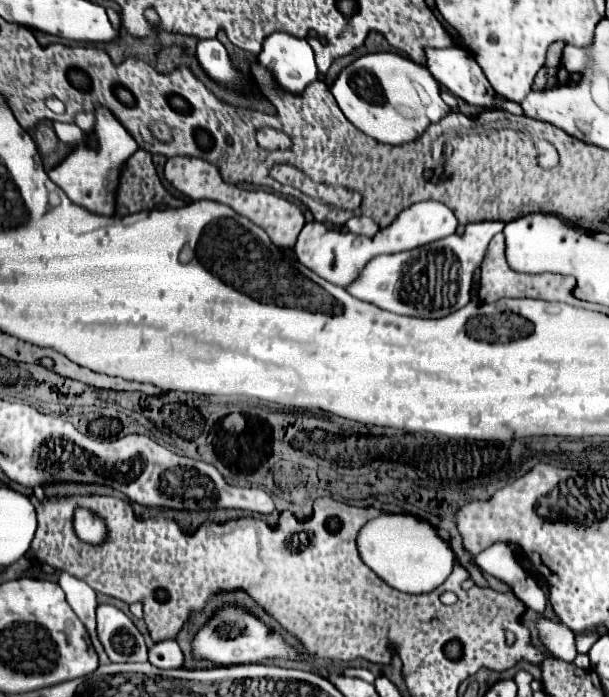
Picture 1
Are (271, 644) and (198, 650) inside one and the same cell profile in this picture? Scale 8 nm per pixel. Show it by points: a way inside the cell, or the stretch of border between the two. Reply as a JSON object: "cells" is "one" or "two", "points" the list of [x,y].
{"cells":"one","points":[[235,645]]}

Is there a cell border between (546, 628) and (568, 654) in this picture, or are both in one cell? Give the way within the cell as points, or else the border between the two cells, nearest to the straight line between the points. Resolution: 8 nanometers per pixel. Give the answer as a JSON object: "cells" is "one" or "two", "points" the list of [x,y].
{"cells":"one","points":[[562,638]]}

